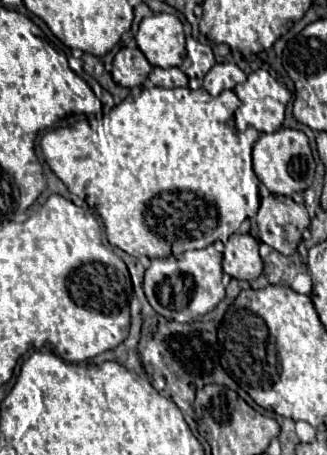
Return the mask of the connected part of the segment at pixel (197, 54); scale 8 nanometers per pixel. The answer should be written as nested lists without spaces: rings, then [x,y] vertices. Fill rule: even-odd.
[[[190,35],[186,37],[186,57],[184,57],[184,63],[180,69],[190,79],[202,79],[212,69],[214,63],[216,63],[216,59],[210,45],[194,41]]]

